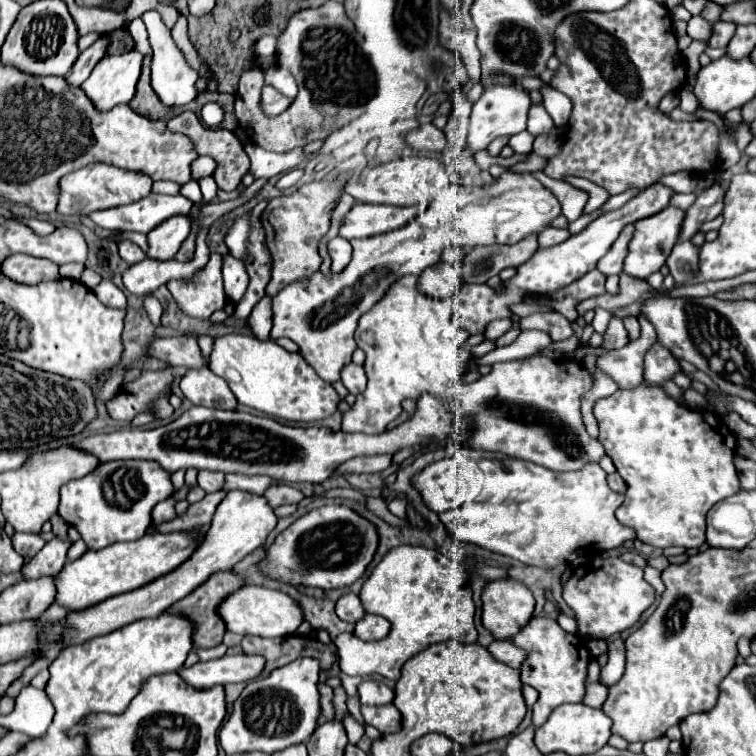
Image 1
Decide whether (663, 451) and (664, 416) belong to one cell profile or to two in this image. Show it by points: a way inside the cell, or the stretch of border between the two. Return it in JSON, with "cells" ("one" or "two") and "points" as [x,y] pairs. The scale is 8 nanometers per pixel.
{"cells":"one","points":[[666,434]]}

